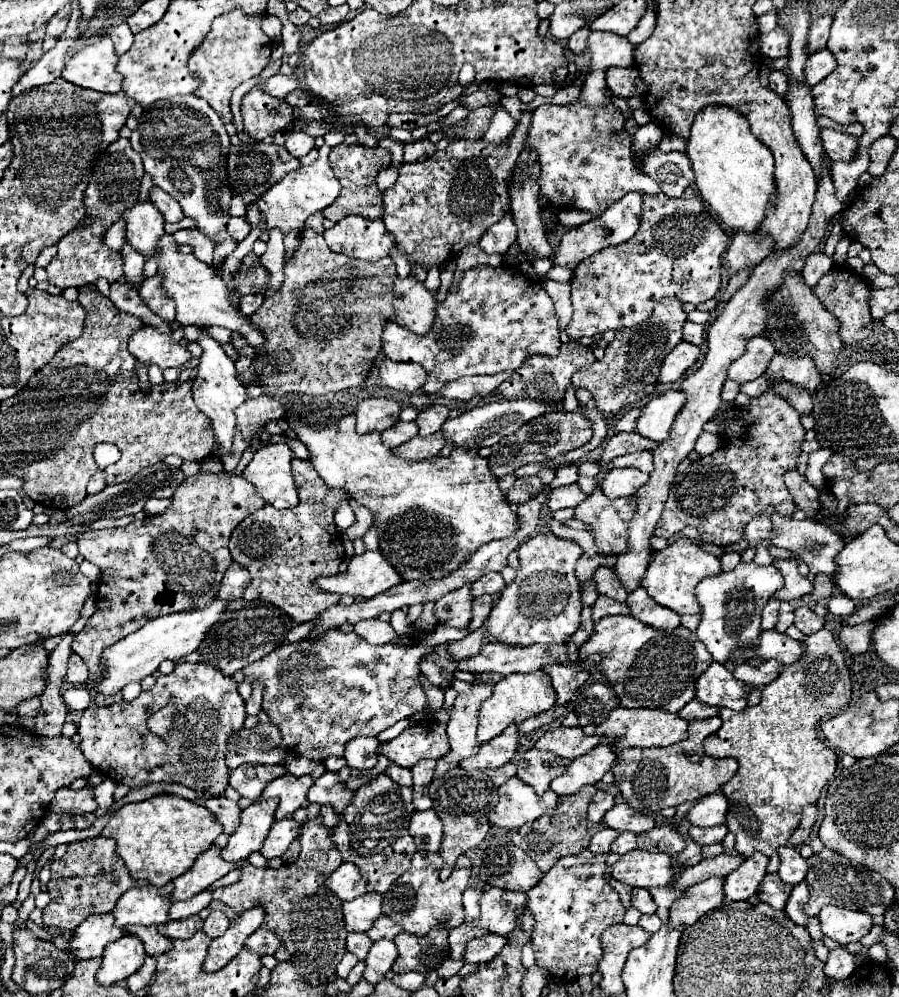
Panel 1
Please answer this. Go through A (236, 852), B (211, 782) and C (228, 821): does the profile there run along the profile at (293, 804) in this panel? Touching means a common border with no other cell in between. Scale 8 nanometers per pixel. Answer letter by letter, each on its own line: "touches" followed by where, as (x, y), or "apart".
A: touches (276, 807)
B: apart
C: apart

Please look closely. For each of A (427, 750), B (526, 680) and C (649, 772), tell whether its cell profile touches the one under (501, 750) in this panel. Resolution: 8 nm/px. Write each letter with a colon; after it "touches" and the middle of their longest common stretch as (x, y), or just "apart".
A: apart
B: touches (500, 733)
C: apart

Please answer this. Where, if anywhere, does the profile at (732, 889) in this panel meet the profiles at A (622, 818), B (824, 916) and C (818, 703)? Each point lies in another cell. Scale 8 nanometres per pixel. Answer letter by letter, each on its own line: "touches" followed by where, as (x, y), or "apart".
A: apart
B: apart
C: touches (757, 852)

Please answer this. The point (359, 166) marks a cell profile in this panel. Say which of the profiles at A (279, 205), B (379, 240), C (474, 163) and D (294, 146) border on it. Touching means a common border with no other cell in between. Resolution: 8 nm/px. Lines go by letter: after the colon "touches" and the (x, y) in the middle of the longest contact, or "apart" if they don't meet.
A: touches (336, 178)
B: touches (359, 216)
C: touches (382, 205)
D: apart

